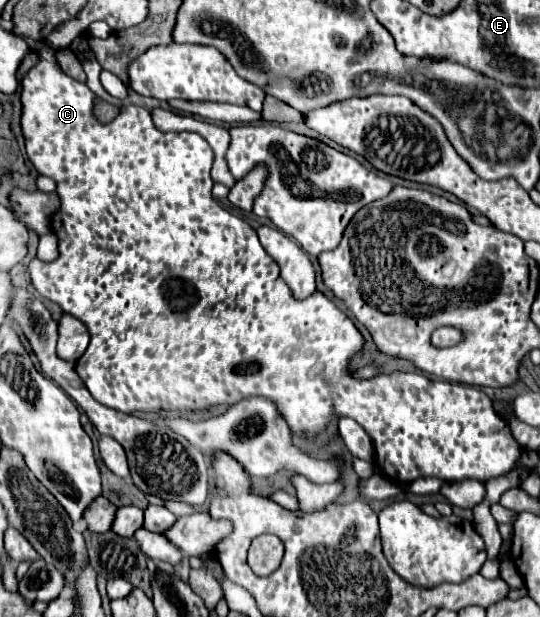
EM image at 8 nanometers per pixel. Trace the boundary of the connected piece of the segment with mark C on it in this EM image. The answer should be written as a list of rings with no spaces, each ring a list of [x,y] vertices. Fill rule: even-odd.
[[[41,41],[35,47],[35,51],[39,53],[39,63],[23,77],[21,91],[19,91],[19,99],[23,107],[21,131],[25,137],[25,151],[29,161],[33,163],[39,175],[47,175],[57,183],[55,193],[61,205],[51,217],[51,229],[59,239],[59,257],[53,263],[43,263],[39,259],[33,259],[29,263],[29,275],[41,297],[55,301],[65,313],[83,321],[85,327],[89,329],[89,335],[91,335],[89,347],[85,355],[81,355],[81,359],[77,361],[75,369],[79,377],[85,381],[95,401],[111,409],[117,409],[121,413],[135,413],[135,411],[159,413],[159,411],[171,411],[171,409],[199,411],[219,403],[233,405],[249,395],[263,395],[263,397],[269,397],[273,403],[277,403],[291,431],[305,437],[319,433],[333,415],[351,417],[371,435],[375,451],[377,451],[379,469],[393,481],[401,481],[401,483],[411,483],[413,479],[425,477],[425,475],[441,477],[445,481],[477,479],[485,483],[493,477],[507,475],[515,467],[515,461],[521,455],[521,447],[513,439],[511,429],[507,427],[507,421],[493,411],[491,399],[481,389],[461,383],[429,379],[417,373],[391,373],[391,375],[379,375],[379,377],[363,379],[363,381],[353,379],[349,375],[347,363],[363,347],[361,333],[355,329],[353,321],[343,311],[339,311],[323,293],[315,291],[313,297],[307,297],[305,301],[293,299],[293,295],[289,293],[289,287],[285,285],[285,281],[281,281],[279,266],[265,253],[265,249],[257,241],[257,233],[245,221],[227,213],[227,210],[211,197],[214,181],[209,171],[215,157],[213,157],[213,149],[201,135],[191,131],[163,133],[155,129],[149,111],[137,105],[121,107],[121,113],[111,123],[101,123],[93,115],[93,103],[91,103],[91,99],[97,99],[97,95],[85,83],[79,83],[61,71],[55,59],[55,51],[45,41]],[[237,365],[255,365],[257,369],[251,373],[235,373],[233,369]]]

